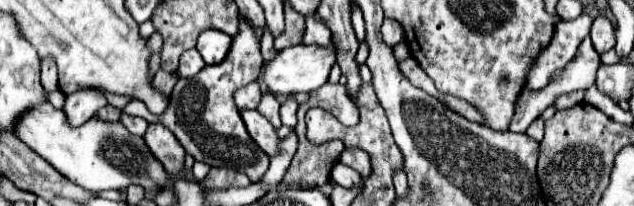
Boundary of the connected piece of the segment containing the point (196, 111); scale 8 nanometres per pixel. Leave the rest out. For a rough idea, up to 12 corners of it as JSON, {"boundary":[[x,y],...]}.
{"boundary":[[240,18],[228,56],[180,78],[162,122],[184,150],[258,182],[270,156],[246,132],[234,92],[264,60]]}

